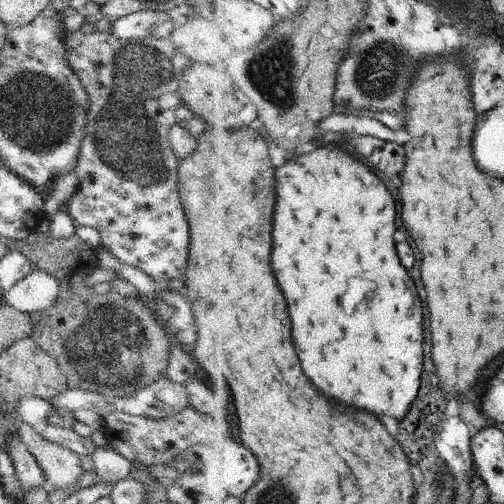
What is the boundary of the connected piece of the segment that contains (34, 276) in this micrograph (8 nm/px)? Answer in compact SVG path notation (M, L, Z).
M34 269L3 292L1 302L28 315L50 309L59 300L59 281L45 271Z

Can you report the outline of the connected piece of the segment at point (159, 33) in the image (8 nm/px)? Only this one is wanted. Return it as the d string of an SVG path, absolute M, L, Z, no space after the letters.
M135 11L112 23L112 34L121 40L170 39L173 31L173 21L165 11Z

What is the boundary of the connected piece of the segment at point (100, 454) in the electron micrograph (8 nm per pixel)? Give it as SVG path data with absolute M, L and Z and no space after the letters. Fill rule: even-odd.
M96 446L92 454L94 461L93 471L97 475L97 482L116 485L126 479L132 468L132 463L119 456L110 446L99 448Z

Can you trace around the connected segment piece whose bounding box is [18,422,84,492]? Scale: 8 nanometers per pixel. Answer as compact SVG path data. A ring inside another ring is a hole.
M21 422L18 434L43 471L46 478L44 488L48 492L54 489L72 488L77 484L84 470L81 457L76 452L45 440L39 429L24 422Z

